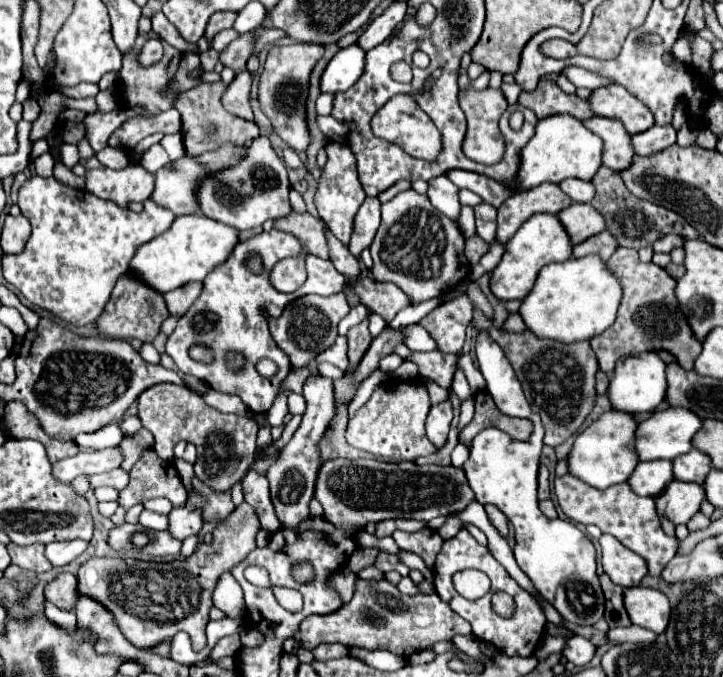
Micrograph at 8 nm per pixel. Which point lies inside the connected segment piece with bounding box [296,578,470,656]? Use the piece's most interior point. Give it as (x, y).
(378, 616)

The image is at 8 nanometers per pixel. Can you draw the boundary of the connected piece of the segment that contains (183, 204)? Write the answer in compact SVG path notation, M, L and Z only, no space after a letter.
M222 146L222 150L216 150L216 154L202 154L198 158L182 158L178 162L172 162L164 168L160 168L156 172L156 186L154 192L150 194L150 200L162 208L172 210L176 216L182 214L196 214L198 212L198 204L194 198L194 186L208 174L214 170L220 170L222 166L230 166L234 162L238 162L238 158L244 154L246 146Z

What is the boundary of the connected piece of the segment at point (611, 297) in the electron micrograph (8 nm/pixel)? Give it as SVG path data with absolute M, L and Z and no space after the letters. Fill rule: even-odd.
M584 256L580 260L570 258L560 264L544 266L518 312L526 328L538 338L570 344L602 334L614 322L620 300L622 288L606 270L606 264L598 256Z

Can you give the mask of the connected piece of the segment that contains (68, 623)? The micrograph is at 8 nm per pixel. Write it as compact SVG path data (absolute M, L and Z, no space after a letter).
M46 602L46 616L52 624L56 624L58 628L66 630L68 634L74 634L76 630L76 614L74 612L66 612L66 610L58 610L54 604Z

